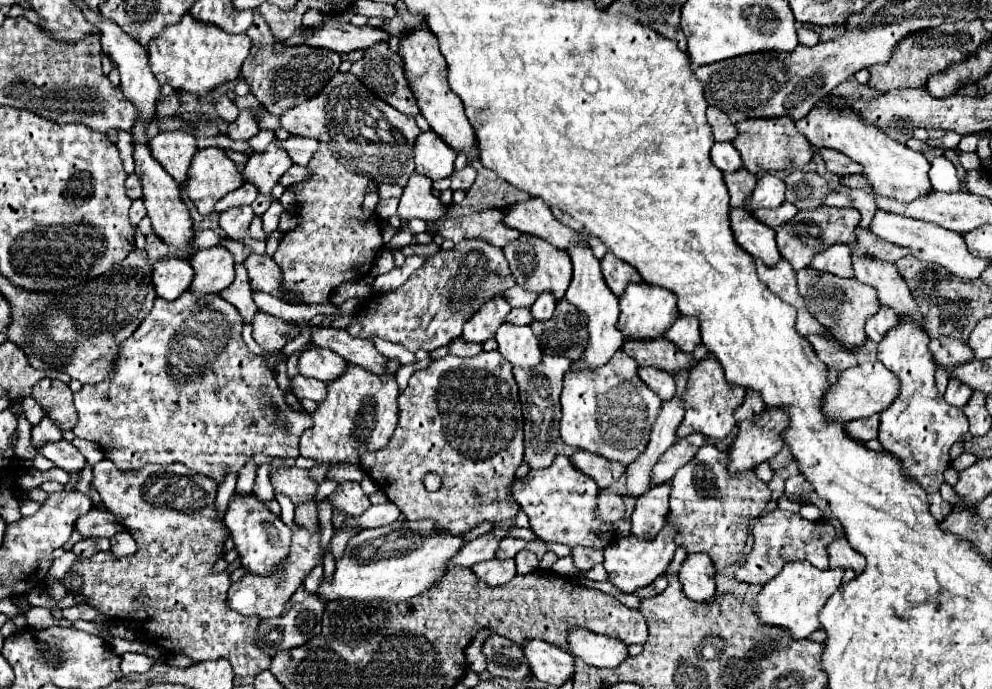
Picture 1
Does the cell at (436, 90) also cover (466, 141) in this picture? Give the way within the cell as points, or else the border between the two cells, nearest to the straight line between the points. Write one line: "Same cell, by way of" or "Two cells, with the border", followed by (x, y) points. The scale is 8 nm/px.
Same cell, by way of (452, 130)

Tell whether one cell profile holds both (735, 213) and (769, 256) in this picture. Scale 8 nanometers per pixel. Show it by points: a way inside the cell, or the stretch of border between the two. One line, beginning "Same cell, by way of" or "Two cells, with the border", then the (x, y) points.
Same cell, by way of (738, 227), (766, 250)

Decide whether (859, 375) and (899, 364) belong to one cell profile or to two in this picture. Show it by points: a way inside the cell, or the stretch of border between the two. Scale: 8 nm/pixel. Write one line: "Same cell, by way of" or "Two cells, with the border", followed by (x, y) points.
Two cells, with the border (878, 361), (888, 368), (890, 372), (893, 372), (896, 378), (898, 378), (898, 382), (900, 382), (898, 396), (896, 396), (892, 405), (885, 409)

